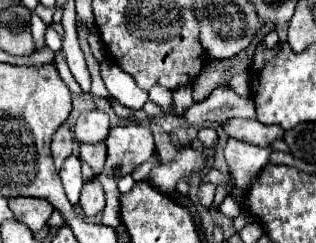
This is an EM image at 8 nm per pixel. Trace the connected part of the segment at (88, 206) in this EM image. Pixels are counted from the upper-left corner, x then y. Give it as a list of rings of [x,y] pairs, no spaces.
[[[92,178],[90,182],[84,184],[82,196],[80,196],[80,208],[82,208],[82,214],[86,218],[92,218],[98,212],[102,212],[102,208],[104,208],[104,192],[102,192],[102,186],[98,184],[96,178]]]

